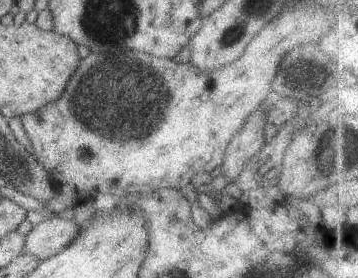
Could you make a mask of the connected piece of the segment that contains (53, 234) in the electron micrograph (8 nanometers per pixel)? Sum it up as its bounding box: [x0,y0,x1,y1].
[22,218,78,261]

